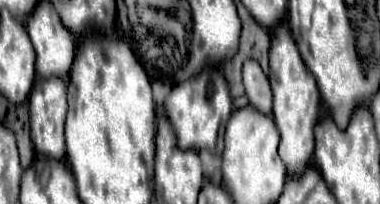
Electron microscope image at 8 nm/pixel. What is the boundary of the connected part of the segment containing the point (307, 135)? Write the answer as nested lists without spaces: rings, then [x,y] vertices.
[[[280,22],[272,30],[272,44],[270,44],[270,86],[274,92],[274,122],[280,130],[280,156],[288,168],[290,176],[298,176],[312,160],[314,152],[314,124],[320,114],[320,96],[318,86],[314,84],[314,76],[306,68],[298,46],[290,40],[290,26]]]

